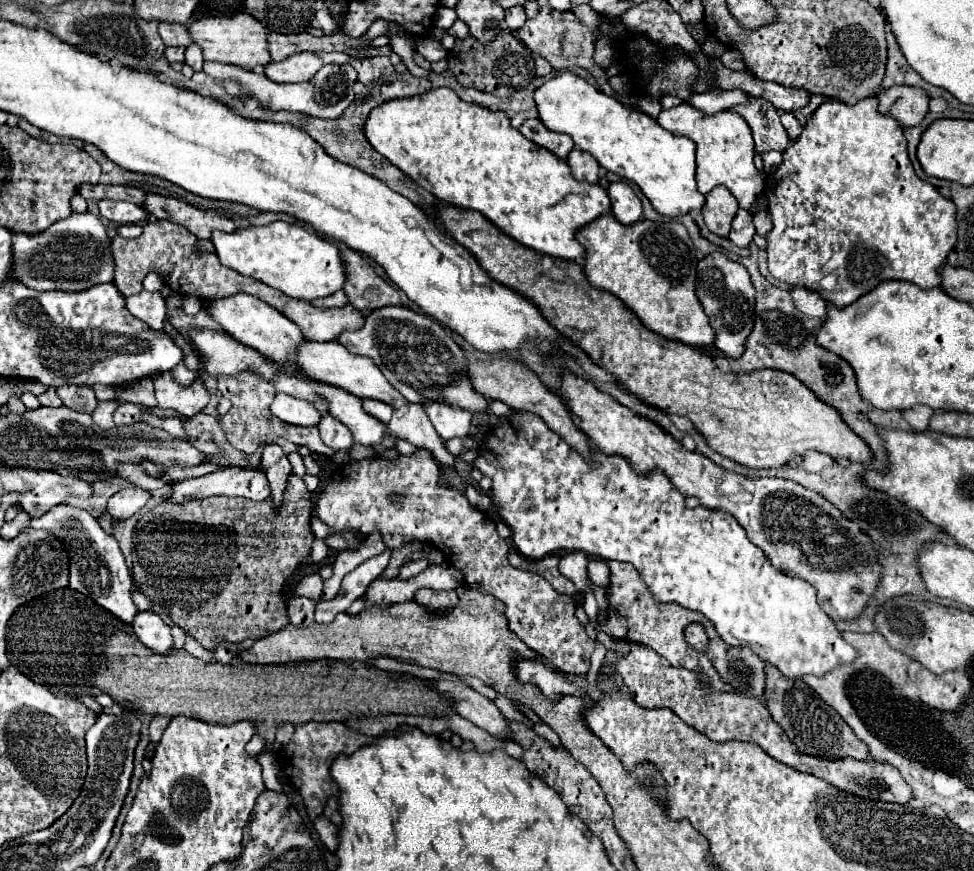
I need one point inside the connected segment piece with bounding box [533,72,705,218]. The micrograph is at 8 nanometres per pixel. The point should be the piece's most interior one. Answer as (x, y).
(627, 142)

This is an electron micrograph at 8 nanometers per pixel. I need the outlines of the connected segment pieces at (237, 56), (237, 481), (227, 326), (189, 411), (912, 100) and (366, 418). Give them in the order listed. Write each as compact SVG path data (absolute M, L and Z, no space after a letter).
M243 12L235 16L211 16L211 18L201 18L189 24L187 28L191 40L201 46L203 58L213 60L213 62L225 62L225 64L235 64L247 70L253 70L255 66L265 66L271 62L271 56L267 56L267 30L259 20L253 16L247 16Z
M229 466L201 478L173 482L171 496L167 500L173 504L183 504L187 500L201 500L209 496L243 496L261 502L267 500L269 494L271 492L265 472Z
M233 294L233 296L211 300L205 304L205 310L229 336L279 362L287 362L291 358L291 352L295 352L295 348L305 342L303 334L299 332L299 328L295 328L291 320L287 320L283 314L279 314L263 300L249 294Z
M159 374L155 378L155 396L159 408L171 408L187 418L201 412L209 402L209 392L203 388L201 380L185 388L177 384L169 374Z
M891 86L879 94L879 112L889 114L901 126L917 126L929 112L929 96L923 88Z
M311 384L311 388L315 388L315 392L319 392L321 396L327 396L327 400L331 400L331 416L341 420L353 434L357 444L363 446L375 446L377 442L381 442L383 434L385 434L385 426L375 420L373 416L369 416L367 412L363 412L361 400L357 396L351 396L349 392L337 390L337 388L327 388L323 384Z

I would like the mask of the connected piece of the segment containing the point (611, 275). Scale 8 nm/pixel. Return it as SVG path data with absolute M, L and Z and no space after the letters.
M603 214L595 220L595 224L587 224L575 232L577 242L585 248L585 276L591 284L613 292L619 296L637 316L639 320L653 330L659 336L665 336L669 340L679 340L689 346L701 348L711 346L715 332L707 322L707 316L695 296L695 246L687 234L687 228L681 222L669 220L669 222L651 222L651 220L639 220L633 226L623 226L615 220L611 214Z

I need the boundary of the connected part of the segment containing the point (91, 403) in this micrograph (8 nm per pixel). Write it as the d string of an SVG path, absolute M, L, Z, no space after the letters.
M65 384L65 386L57 388L57 394L59 394L59 398L63 400L63 404L67 408L75 408L75 410L91 414L95 410L95 406L97 406L93 386L87 386L87 384L81 384L81 386Z

